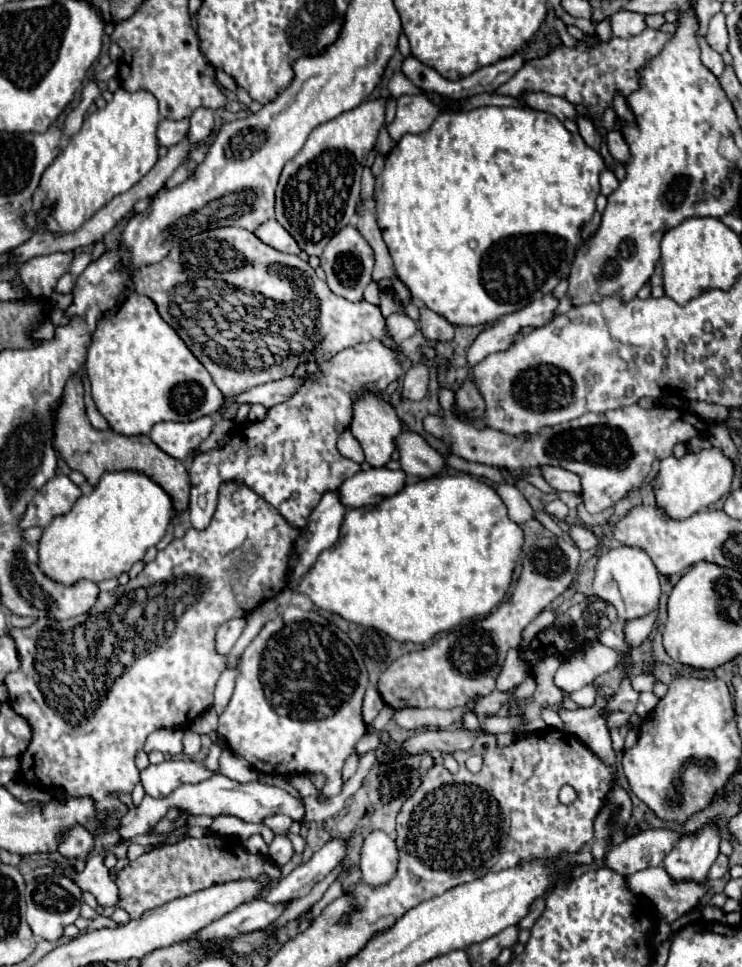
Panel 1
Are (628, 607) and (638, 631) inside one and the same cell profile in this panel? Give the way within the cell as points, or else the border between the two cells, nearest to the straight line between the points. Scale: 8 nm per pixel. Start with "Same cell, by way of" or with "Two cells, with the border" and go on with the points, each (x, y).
Two cells, with the border (625, 652), (627, 650), (626, 642), (623, 638), (625, 622), (636, 617), (643, 617), (658, 606)

